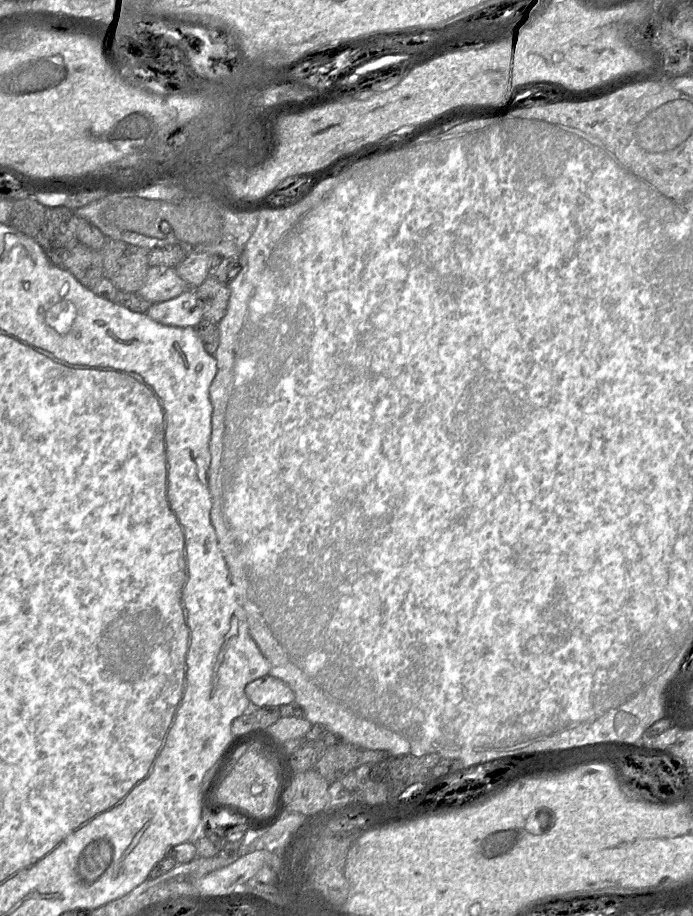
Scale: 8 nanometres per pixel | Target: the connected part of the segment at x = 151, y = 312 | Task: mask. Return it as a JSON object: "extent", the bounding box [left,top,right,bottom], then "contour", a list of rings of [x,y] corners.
{"extent":[146,289,203,328],"contour":[[[187,289],[175,298],[152,304],[146,315],[158,323],[174,327],[195,328],[203,321],[202,308],[194,289]]]}

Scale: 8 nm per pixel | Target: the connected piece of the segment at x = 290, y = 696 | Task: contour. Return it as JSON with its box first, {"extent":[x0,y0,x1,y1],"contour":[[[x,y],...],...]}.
{"extent":[245,675,294,707],"contour":[[[266,675],[257,678],[245,686],[245,694],[251,707],[279,707],[294,703],[294,693],[283,681]]]}

